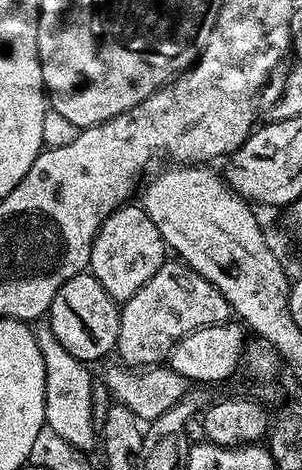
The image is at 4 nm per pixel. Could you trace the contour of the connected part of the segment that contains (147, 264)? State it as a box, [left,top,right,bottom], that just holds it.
[88,204,166,304]

